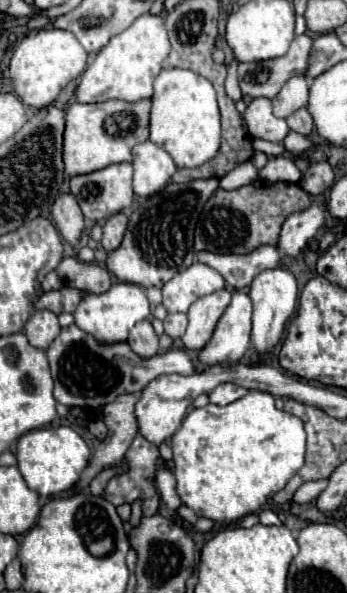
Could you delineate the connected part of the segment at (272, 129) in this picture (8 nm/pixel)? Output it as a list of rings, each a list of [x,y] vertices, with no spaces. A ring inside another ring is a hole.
[[[256,97],[248,101],[244,121],[248,125],[248,133],[254,139],[266,139],[272,143],[282,143],[282,139],[290,131],[286,121],[278,119],[272,113],[272,101],[268,101],[266,97]]]

